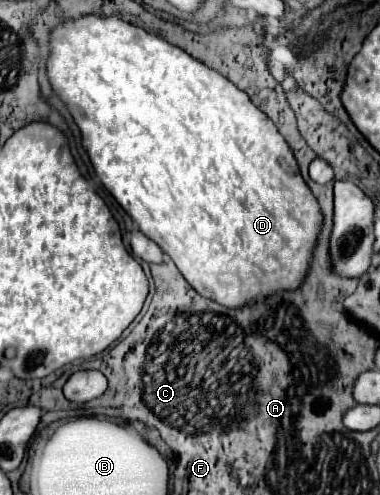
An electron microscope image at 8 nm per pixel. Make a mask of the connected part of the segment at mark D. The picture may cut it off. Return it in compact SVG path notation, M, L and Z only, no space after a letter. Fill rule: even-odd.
M79 17L77 21L61 21L49 33L49 57L47 57L47 79L51 89L63 101L73 121L81 131L81 143L87 151L93 169L105 189L117 199L117 203L133 217L139 231L153 239L177 265L187 283L203 297L213 299L225 307L247 305L261 295L271 295L273 291L293 289L301 285L305 271L309 267L311 249L321 229L321 209L309 187L305 185L297 161L265 113L261 113L229 79L209 69L201 61L193 59L183 49L167 43L165 39L147 33L143 27L121 21L119 17Z

